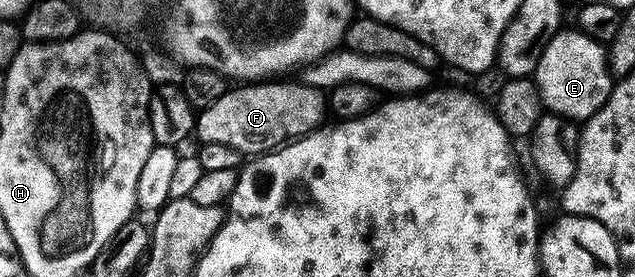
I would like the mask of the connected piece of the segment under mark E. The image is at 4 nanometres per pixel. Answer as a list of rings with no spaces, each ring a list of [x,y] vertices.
[[[577,28],[560,29],[559,33],[553,35],[547,47],[541,52],[541,60],[535,69],[533,81],[539,90],[540,100],[550,113],[560,114],[568,120],[592,118],[606,104],[607,98],[611,94],[613,75],[609,69],[608,51],[605,49],[604,43],[593,41]]]

